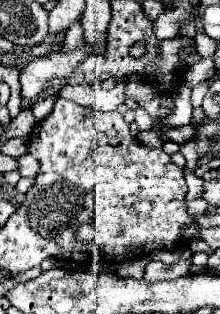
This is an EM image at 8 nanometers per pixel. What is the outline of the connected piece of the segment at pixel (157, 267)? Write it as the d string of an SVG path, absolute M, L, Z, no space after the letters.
M191 258L180 260L177 264L163 264L163 262L151 260L145 266L145 276L143 278L150 283L173 280L173 278L188 275L191 265Z

